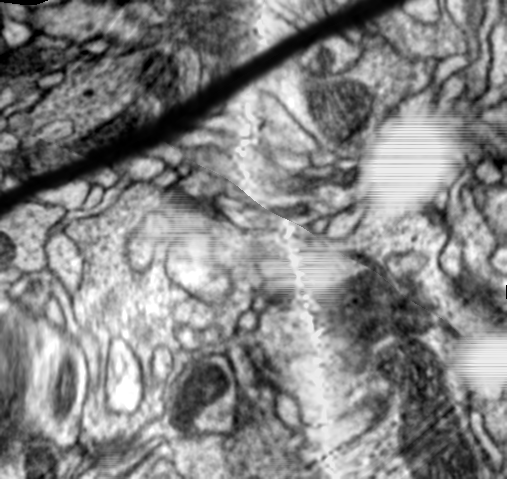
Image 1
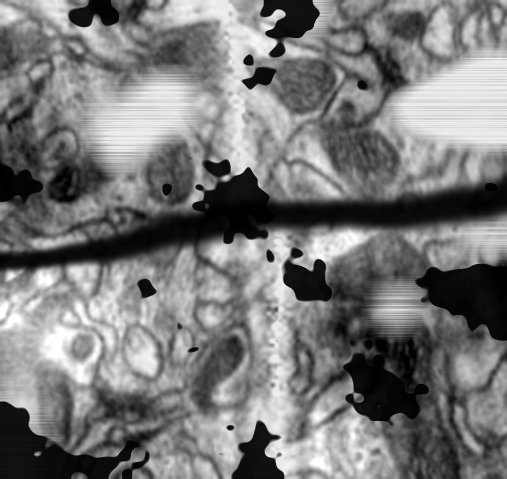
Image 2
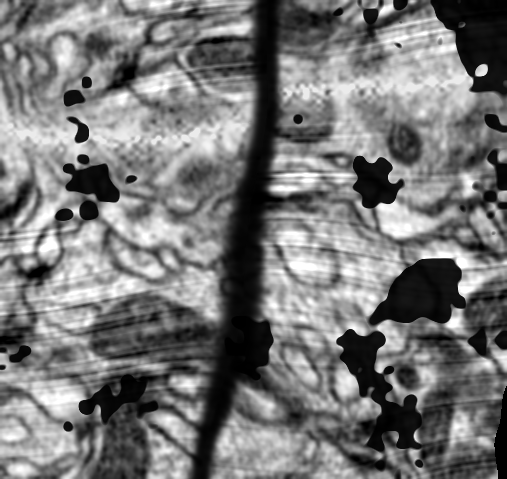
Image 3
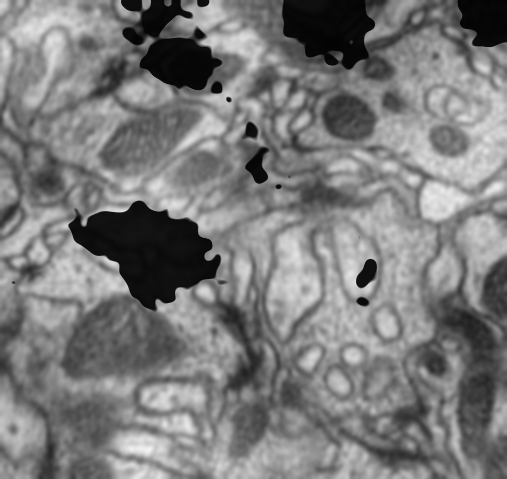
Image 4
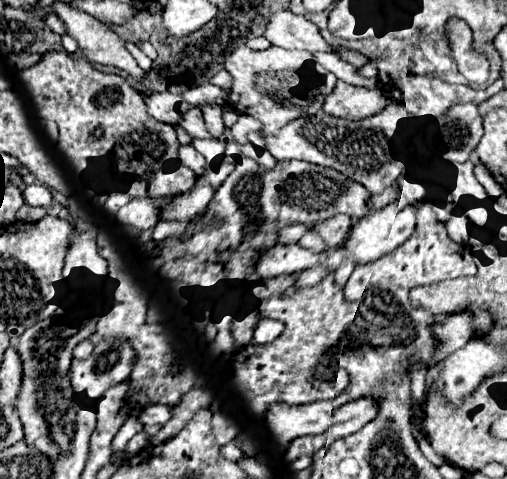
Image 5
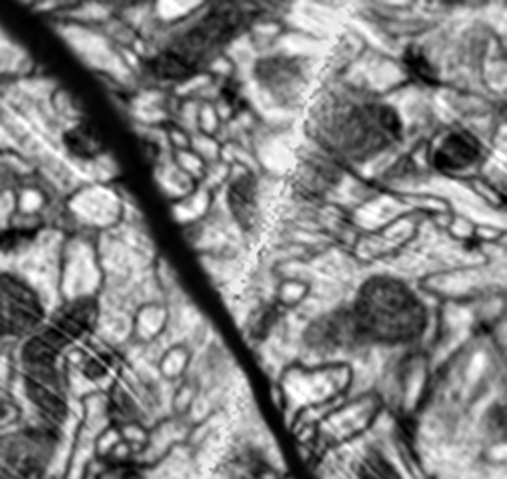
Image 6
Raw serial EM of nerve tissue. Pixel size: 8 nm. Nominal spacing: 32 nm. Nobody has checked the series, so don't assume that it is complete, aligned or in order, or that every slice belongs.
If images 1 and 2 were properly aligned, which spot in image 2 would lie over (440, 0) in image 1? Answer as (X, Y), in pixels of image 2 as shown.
(455, 32)

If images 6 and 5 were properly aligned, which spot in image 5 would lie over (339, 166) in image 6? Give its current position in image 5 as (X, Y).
(351, 176)

